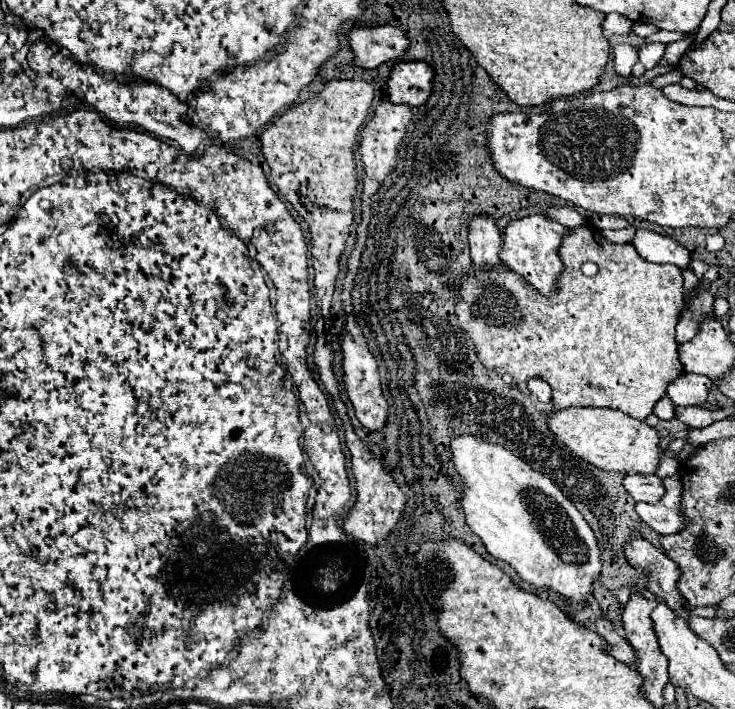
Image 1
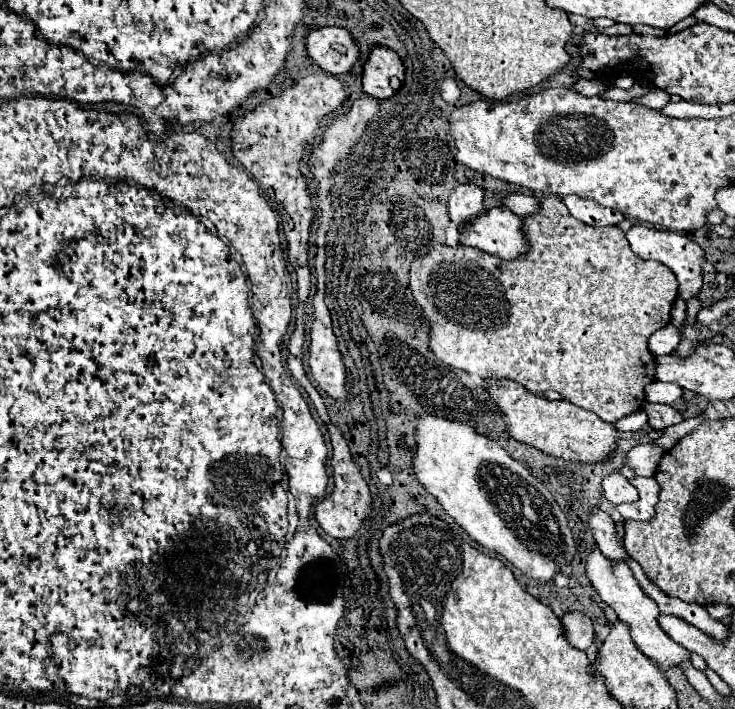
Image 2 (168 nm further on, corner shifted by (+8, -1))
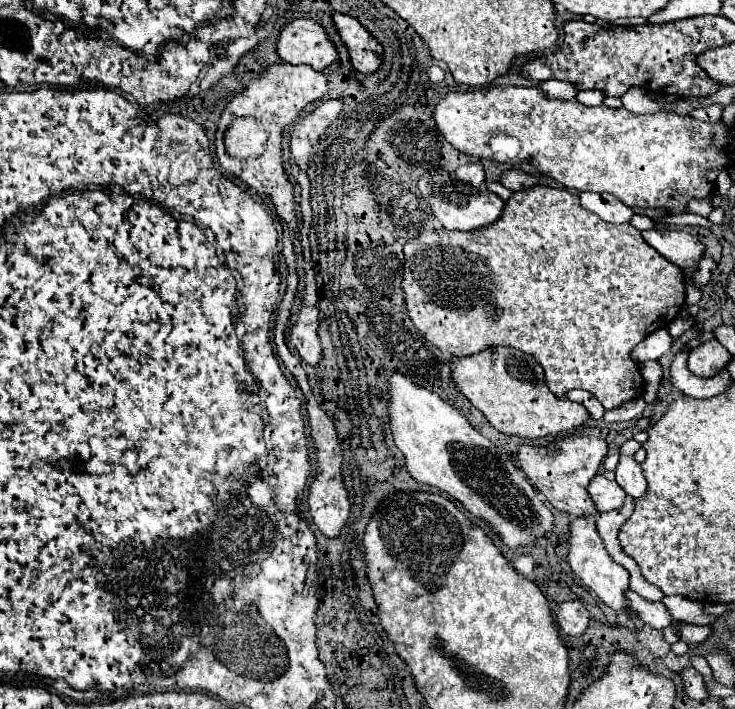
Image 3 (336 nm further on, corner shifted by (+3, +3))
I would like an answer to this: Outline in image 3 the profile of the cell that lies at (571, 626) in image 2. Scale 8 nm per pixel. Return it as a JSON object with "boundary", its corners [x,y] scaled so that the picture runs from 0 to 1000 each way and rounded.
{"boundary":[[[781,846],[781,849],[767,849],[759,855],[756,863],[756,877],[762,880],[765,891],[773,897],[789,897],[795,894],[795,889],[800,886],[800,860],[792,849]]]}

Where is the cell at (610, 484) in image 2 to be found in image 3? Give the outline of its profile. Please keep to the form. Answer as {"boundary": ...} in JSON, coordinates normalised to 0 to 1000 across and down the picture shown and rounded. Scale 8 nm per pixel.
{"boundary":[[[814,669],[803,683],[800,683],[800,700],[805,700],[811,717],[816,725],[838,719],[846,714],[849,708],[849,691],[838,683],[830,680],[827,674],[822,674],[819,669]]]}

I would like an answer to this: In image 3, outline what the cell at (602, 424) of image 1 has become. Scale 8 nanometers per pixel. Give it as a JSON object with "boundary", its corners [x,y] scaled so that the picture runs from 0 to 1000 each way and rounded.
{"boundary":[[[675,488],[650,496],[650,502],[620,502],[612,508],[612,525],[620,547],[683,612],[707,618],[767,615],[800,592],[800,578],[792,570],[754,559],[743,544],[735,513],[702,491]]]}

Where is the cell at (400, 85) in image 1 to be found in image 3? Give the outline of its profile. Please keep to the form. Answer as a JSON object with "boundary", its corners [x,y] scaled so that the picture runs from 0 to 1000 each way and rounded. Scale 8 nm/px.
{"boundary":[[[463,17],[452,20],[452,31],[473,68],[476,90],[495,104],[512,102],[520,87],[520,65],[509,56],[509,51],[484,25]]]}

